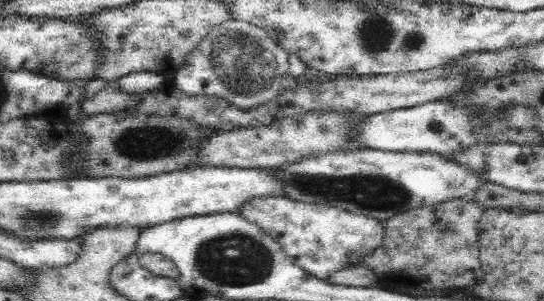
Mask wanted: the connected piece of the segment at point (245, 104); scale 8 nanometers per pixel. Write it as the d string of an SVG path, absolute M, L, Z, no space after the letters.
M233 19L215 27L214 31L203 39L199 50L189 55L187 64L176 71L167 82L189 96L216 95L239 109L253 109L267 102L273 102L273 99L281 93L281 81L288 71L289 54L273 41L263 28L251 22Z

